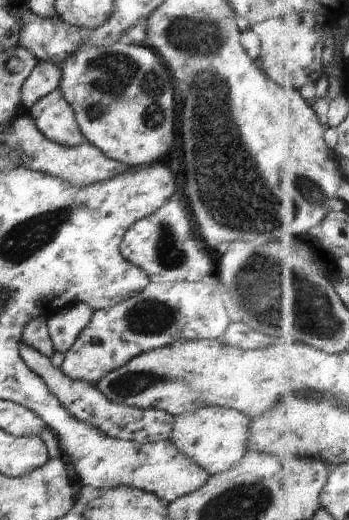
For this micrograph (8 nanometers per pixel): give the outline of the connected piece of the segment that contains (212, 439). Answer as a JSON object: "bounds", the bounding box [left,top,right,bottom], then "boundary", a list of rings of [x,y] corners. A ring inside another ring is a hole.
{"bounds":[169,407,249,475],"boundary":[[[201,407],[174,417],[169,442],[210,475],[227,472],[239,464],[247,450],[249,417],[235,409]]]}

